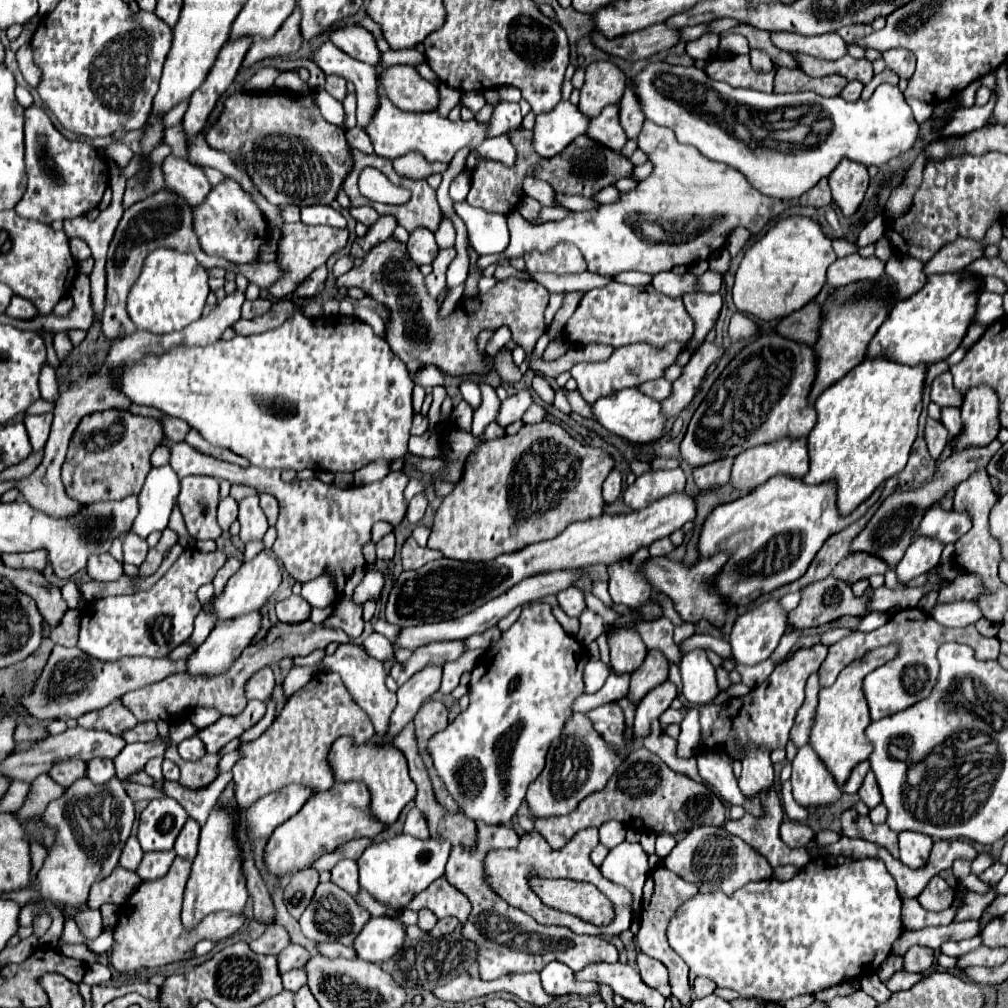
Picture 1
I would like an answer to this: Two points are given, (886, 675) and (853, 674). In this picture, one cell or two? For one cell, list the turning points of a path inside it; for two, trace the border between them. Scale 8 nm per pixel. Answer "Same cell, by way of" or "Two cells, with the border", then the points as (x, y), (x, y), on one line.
Two cells, with the border (900, 651), (894, 660), (887, 662), (884, 666), (878, 667), (874, 672), (866, 675), (862, 683), (862, 689), (868, 702)

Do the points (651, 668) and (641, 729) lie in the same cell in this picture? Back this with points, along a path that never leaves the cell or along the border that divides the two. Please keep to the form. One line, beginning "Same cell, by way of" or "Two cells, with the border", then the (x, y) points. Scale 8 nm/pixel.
Two cells, with the border (637, 705), (649, 690), (653, 690), (655, 686), (659, 686), (659, 684), (668, 679)

